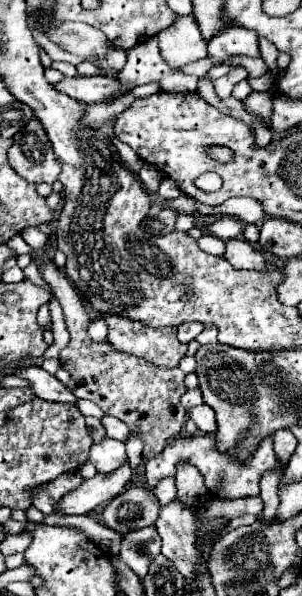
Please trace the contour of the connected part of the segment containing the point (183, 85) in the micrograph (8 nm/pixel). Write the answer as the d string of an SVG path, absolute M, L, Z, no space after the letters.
M156 35L142 47L134 49L134 55L128 55L124 69L118 73L118 79L124 85L122 89L132 89L134 85L144 85L150 81L158 81L160 87L168 93L194 93L198 87L198 77L182 75L162 61Z

